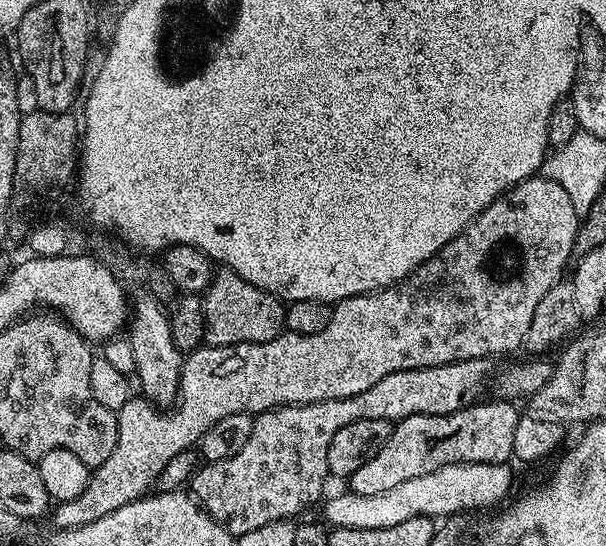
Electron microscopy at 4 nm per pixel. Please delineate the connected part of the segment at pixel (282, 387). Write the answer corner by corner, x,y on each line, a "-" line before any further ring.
534,176
523,180
519,184
510,186
506,194
501,194
490,206
483,208
483,212
479,212
479,216
475,216
475,220
471,220
471,224
467,224
467,228
463,228
463,232
459,232
459,236
455,236
447,244
443,244
443,248
439,248
439,252
435,252
435,256
431,256
431,260
419,264
419,268
415,268
403,280
394,282
393,285
382,290
372,290
370,294
356,294
336,303
333,306
331,324
327,324
327,328
323,328
323,332
315,332
314,334
282,332
275,340
267,340
266,342
248,342
247,344
235,344
234,346
202,344
196,350
188,351
181,363
179,404
174,405
172,408
161,409
144,396
129,397
127,404
123,404
123,408
116,411
117,443
115,444
115,449
111,452
111,456
107,456
107,460
103,460
103,464
96,466
90,473
87,488
83,488
83,492
79,492
79,496
75,496
75,500
67,500
60,503
56,507
57,511
55,511
56,509
52,511
52,514
54,513
54,523
52,525
58,530
79,528
83,524
91,524
91,520
99,520
99,516
107,516
107,512
115,512
115,508
123,508
123,504
131,504
136,498
146,497
156,487
159,472
163,472
163,468
167,468
167,463
175,460
175,456
179,456
179,452
194,449
200,443
203,432
207,432
213,424
223,420
223,416
243,413
256,416
263,413
264,410
274,410
280,406
302,406
303,404
315,404
323,400
339,400
347,396
359,396
359,392
367,392
367,388
371,388
371,384
379,384
379,380
383,380
383,376
391,376
391,372
403,372
404,370
414,370
415,368
431,368
432,366
451,364
459,360
493,358
498,356
497,354
511,353
516,346
520,347
524,343
527,336
527,328
531,328
531,316
535,316
535,307
538,306
539,300
543,300
543,295
547,293
547,288
554,286
564,275
561,273
564,272
565,265
567,265
566,270
570,265
571,259
575,254
573,245
577,239
578,225
579,215
575,204
571,204
571,196
567,196
567,192
563,192
563,188
559,188
559,184
555,184
555,180
544,176

